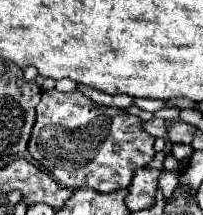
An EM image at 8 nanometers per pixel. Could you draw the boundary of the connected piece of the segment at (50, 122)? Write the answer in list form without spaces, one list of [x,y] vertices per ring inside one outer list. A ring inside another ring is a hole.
[[[44,91],[36,105],[36,125],[28,153],[64,187],[92,187],[100,193],[126,189],[132,173],[146,167],[154,157],[154,137],[144,133],[142,121],[116,107],[96,105],[78,91]]]

